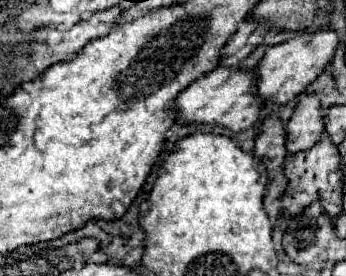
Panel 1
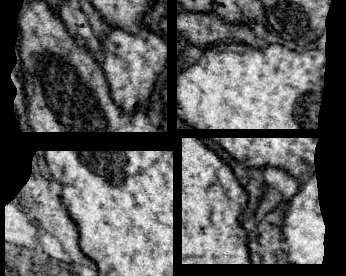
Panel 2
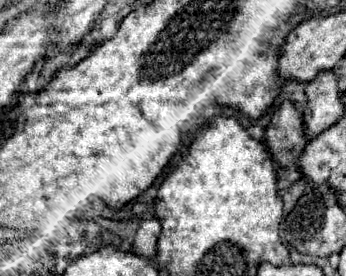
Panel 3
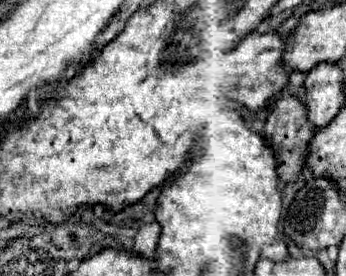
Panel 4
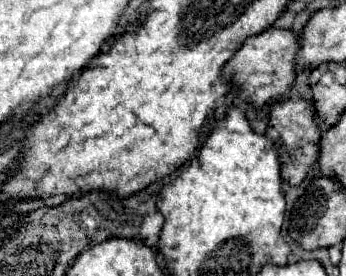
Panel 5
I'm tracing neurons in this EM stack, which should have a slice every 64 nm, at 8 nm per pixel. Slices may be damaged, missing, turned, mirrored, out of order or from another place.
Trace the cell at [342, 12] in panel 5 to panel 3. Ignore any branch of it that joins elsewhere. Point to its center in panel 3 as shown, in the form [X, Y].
[317, 46]

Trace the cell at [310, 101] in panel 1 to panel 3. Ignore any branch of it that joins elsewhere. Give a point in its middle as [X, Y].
[325, 108]

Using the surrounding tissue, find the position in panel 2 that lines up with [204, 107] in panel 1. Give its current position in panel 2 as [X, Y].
[142, 94]

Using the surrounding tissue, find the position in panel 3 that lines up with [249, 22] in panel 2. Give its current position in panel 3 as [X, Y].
[296, 183]

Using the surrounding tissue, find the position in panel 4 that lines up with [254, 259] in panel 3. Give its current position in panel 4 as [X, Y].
[249, 257]

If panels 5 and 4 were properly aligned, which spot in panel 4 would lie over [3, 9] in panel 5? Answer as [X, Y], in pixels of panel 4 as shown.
[3, 15]

